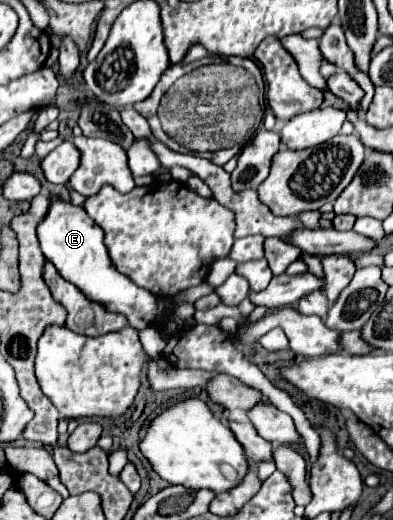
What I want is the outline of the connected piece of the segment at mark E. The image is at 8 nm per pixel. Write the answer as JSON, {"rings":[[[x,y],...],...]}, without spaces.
{"rings":[[[49,194],[49,198],[51,206],[47,210],[47,216],[37,224],[37,238],[41,252],[55,264],[59,274],[65,280],[73,282],[87,298],[93,298],[93,302],[103,304],[111,312],[125,314],[129,324],[137,330],[163,320],[171,310],[171,302],[163,308],[157,306],[155,294],[135,286],[135,282],[115,270],[103,244],[103,230],[95,222],[91,222],[91,218],[87,218],[87,212],[81,206],[69,204],[55,194]]]}

